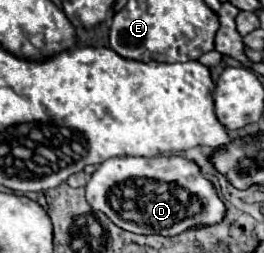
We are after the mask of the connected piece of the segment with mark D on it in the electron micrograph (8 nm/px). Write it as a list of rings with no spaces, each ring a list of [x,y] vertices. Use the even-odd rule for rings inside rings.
[[[181,156],[109,158],[93,172],[85,190],[87,190],[87,202],[93,210],[103,212],[115,226],[133,234],[143,234],[143,236],[149,236],[149,234],[177,236],[193,228],[207,228],[213,224],[221,224],[221,220],[225,220],[227,216],[227,206],[219,198],[217,188],[201,174],[201,168],[193,160],[187,160]]]

